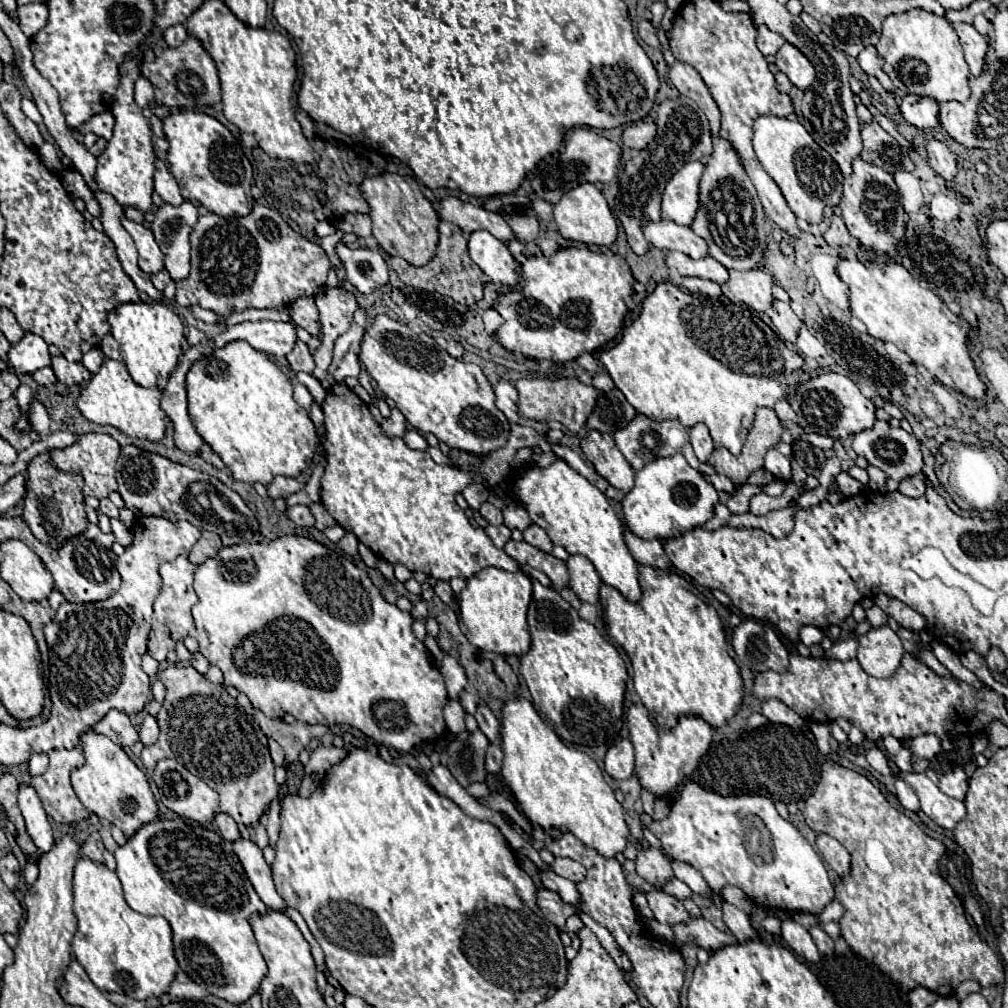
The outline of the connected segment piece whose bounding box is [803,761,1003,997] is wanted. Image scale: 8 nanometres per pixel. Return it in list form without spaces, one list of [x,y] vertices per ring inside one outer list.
[[[833,761],[823,763],[821,779],[815,793],[807,799],[803,817],[815,833],[835,837],[851,853],[849,875],[836,882],[833,889],[835,899],[843,905],[843,917],[839,921],[841,937],[857,955],[869,959],[869,943],[881,941],[887,947],[887,957],[879,969],[889,975],[901,991],[925,987],[941,997],[949,997],[955,993],[957,985],[967,979],[975,979],[981,987],[1003,983],[1003,963],[993,949],[971,931],[961,899],[939,875],[939,859],[945,853],[945,845],[925,835],[913,819],[891,807],[885,795],[865,775],[853,773]]]

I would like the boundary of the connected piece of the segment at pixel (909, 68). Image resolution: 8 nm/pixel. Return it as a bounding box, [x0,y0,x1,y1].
[877,9,971,103]

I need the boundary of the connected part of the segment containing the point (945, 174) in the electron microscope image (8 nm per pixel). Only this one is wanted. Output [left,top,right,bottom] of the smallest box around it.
[925,139,957,183]

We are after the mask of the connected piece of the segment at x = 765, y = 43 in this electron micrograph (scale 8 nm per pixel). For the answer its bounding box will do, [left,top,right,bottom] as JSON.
[757,27,785,55]

